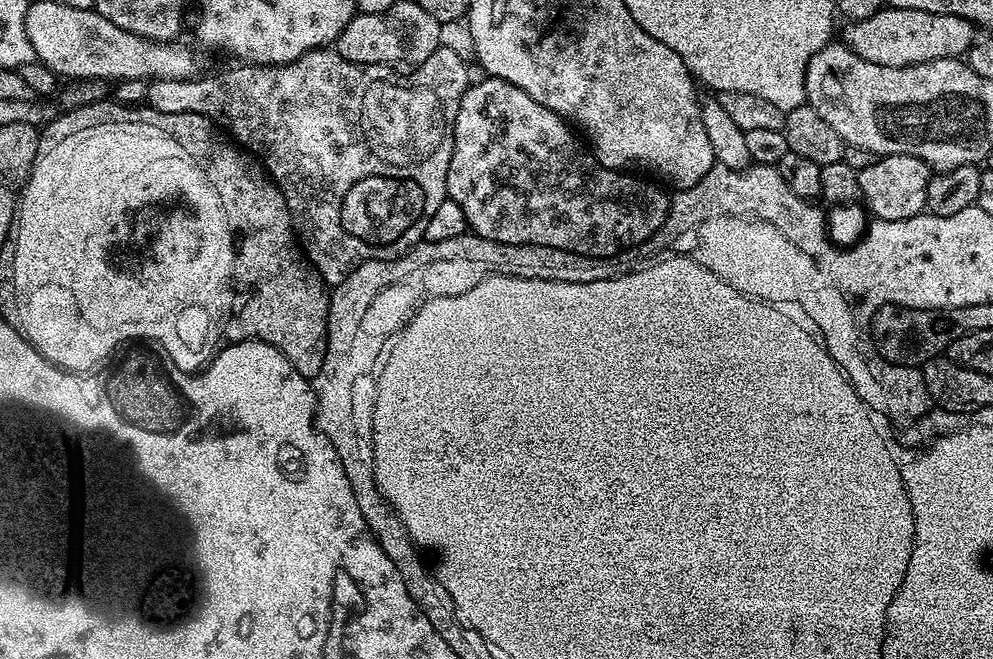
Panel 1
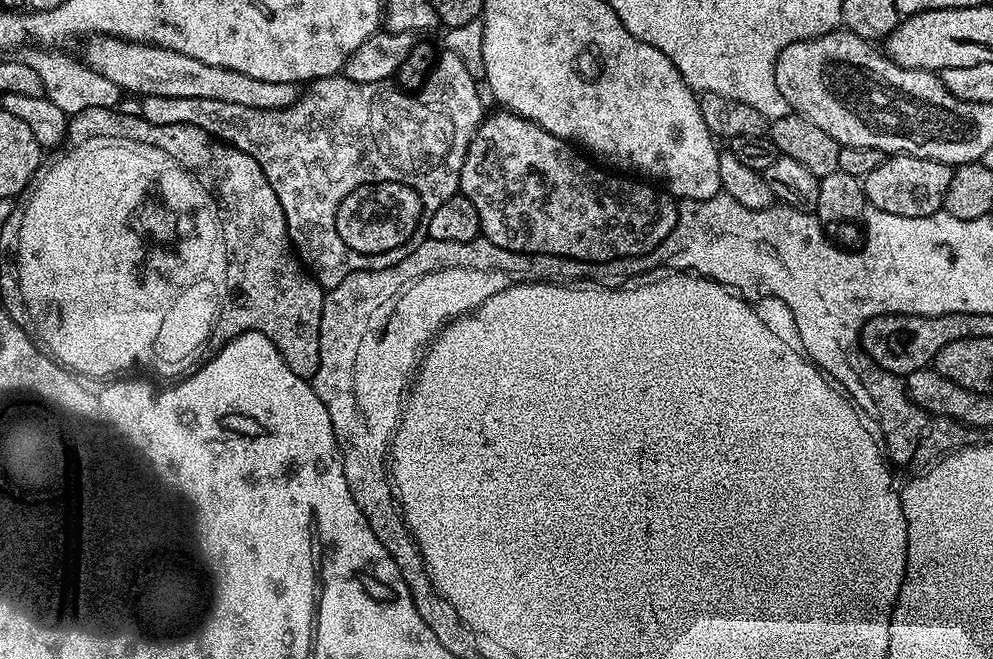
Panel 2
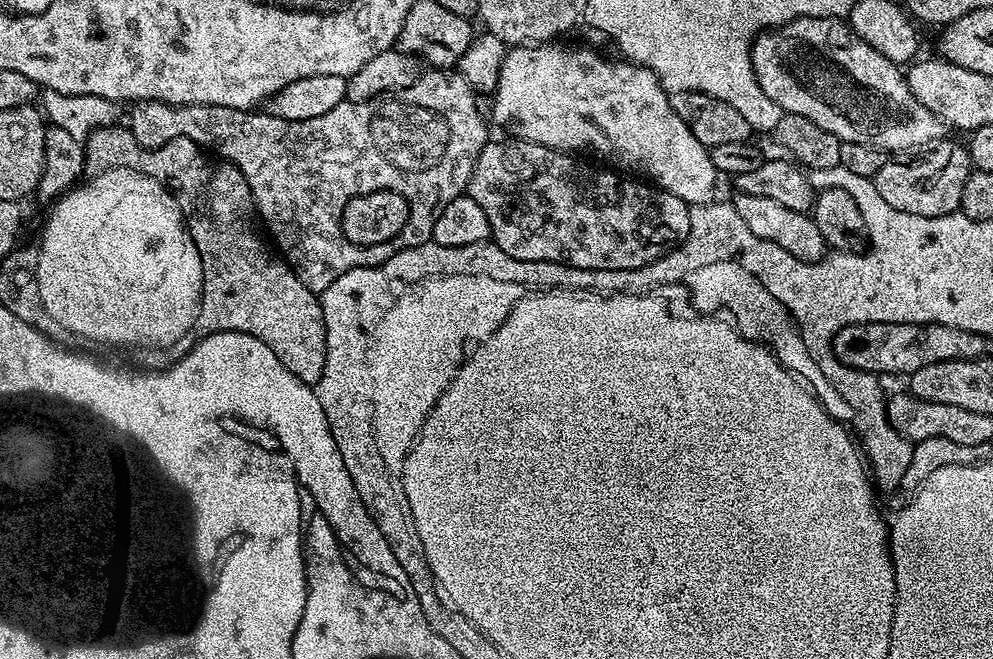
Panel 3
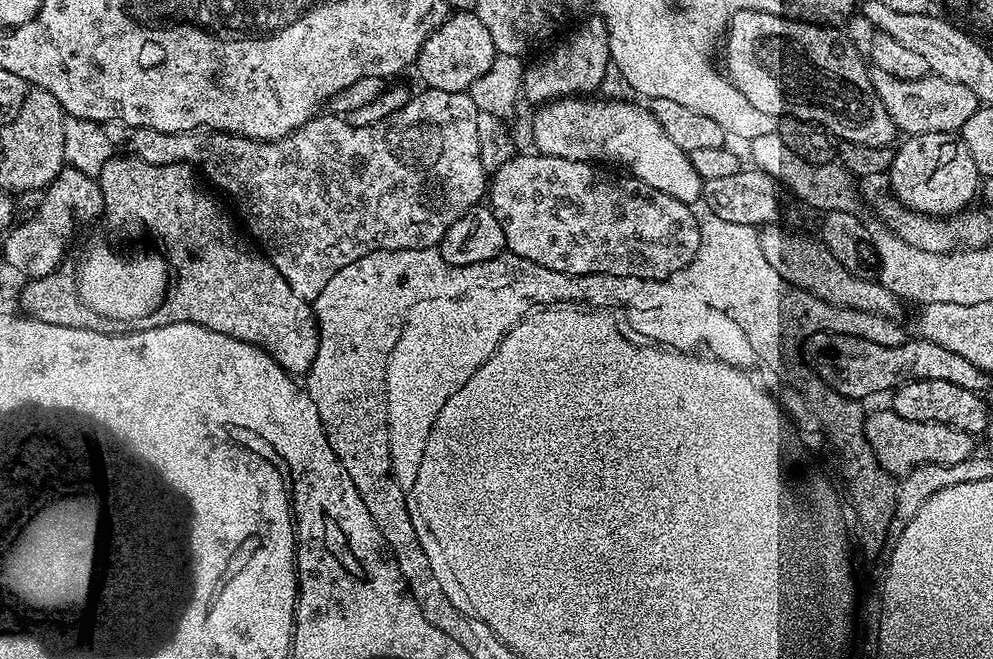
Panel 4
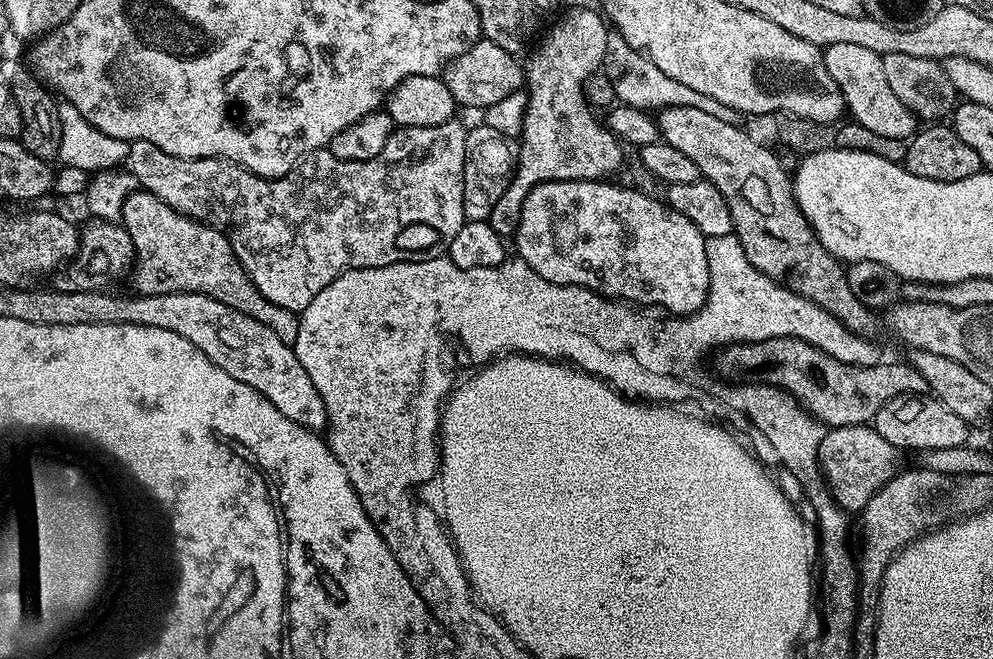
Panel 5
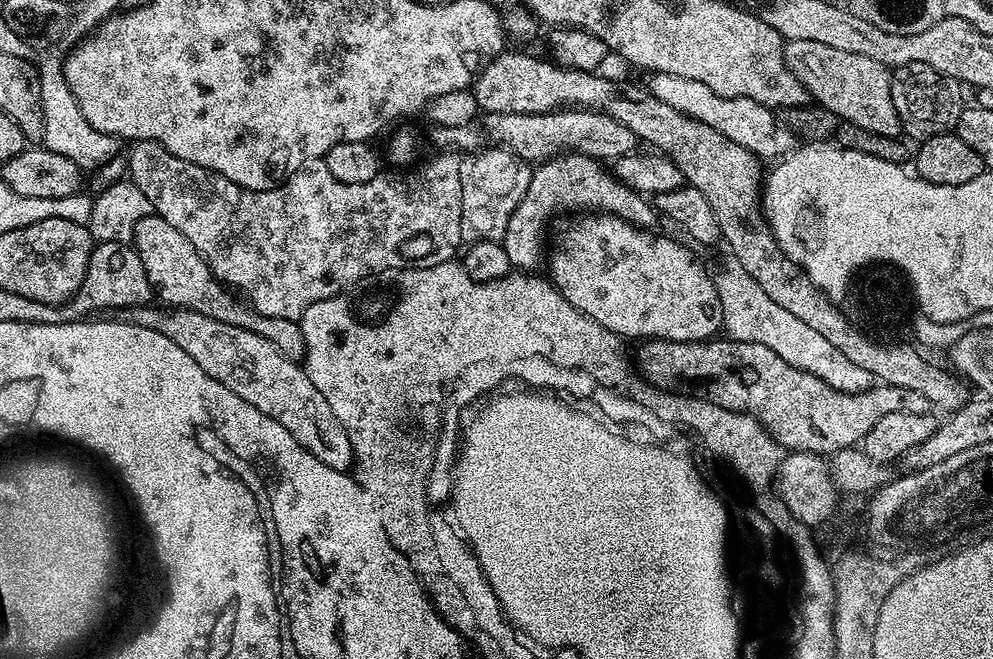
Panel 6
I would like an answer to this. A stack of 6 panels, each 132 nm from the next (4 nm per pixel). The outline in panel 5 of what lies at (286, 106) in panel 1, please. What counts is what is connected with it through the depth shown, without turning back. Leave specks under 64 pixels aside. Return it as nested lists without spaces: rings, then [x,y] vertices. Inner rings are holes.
[[[453,118],[434,126],[397,127],[392,137],[386,142],[386,146],[382,146],[380,153],[369,160],[343,160],[341,156],[335,156],[327,147],[322,147],[317,152],[309,152],[295,170],[275,178],[259,176],[250,169],[222,156],[207,156],[197,160],[178,158],[174,154],[166,154],[166,150],[158,150],[154,142],[142,142],[141,140],[133,140],[129,143],[126,168],[143,191],[160,197],[167,204],[175,206],[180,212],[192,217],[193,220],[215,221],[230,237],[236,252],[239,253],[240,263],[248,271],[255,287],[269,303],[299,314],[306,310],[306,306],[310,306],[310,302],[314,302],[314,294],[326,290],[326,286],[330,286],[330,282],[334,282],[334,278],[341,276],[347,268],[377,268],[378,266],[390,266],[394,262],[429,260],[447,253],[450,242],[454,242],[454,234],[458,234],[458,230],[462,230],[462,226],[466,223],[465,181],[466,169],[469,167],[467,148],[469,129],[460,125],[458,120]]]

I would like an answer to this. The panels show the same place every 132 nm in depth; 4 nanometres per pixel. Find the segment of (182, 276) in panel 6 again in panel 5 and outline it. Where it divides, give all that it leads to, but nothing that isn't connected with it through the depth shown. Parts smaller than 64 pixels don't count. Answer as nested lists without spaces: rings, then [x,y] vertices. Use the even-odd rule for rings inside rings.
[[[137,190],[127,197],[123,204],[121,221],[130,234],[133,248],[142,246],[146,254],[168,254],[174,258],[184,258],[186,270],[190,270],[190,293],[202,293],[252,316],[252,292],[255,287],[242,263],[231,239],[213,225],[193,220],[192,217],[167,204],[160,197]]]

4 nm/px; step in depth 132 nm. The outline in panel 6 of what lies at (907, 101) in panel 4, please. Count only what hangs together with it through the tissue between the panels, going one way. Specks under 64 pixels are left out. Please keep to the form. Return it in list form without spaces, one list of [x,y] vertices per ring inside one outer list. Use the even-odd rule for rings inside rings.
[[[790,40],[784,45],[784,61],[798,82],[802,82],[809,97],[833,112],[837,121],[854,122],[854,126],[874,130],[874,134],[901,135],[900,119],[890,94],[892,72],[885,65],[874,62],[874,58],[846,54],[846,50],[834,50],[834,46],[826,46],[823,42]]]

